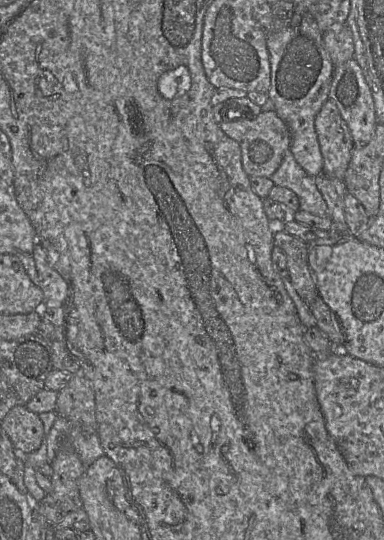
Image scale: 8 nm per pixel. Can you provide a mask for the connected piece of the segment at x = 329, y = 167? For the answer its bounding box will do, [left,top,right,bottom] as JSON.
[315,98,355,180]

